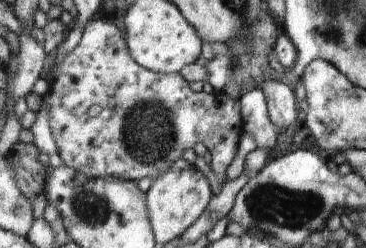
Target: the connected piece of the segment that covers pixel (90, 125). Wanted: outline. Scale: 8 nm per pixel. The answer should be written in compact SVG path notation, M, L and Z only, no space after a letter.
M100 19L85 25L77 47L63 57L42 105L47 107L51 136L64 165L91 179L112 176L137 183L140 178L150 177L155 181L167 173L185 151L202 143L213 156L211 166L215 177L223 181L244 132L239 99L224 92L195 93L179 72L163 74L144 69L131 58L119 28Z

